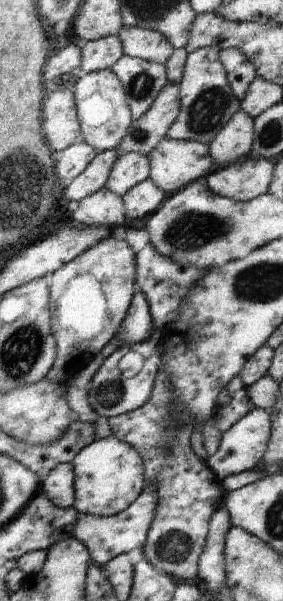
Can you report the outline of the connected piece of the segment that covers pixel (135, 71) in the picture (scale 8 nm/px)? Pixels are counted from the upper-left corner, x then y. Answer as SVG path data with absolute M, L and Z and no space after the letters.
M123 55L110 69L123 85L127 106L129 106L133 120L139 120L153 106L155 98L167 84L166 66L164 64L147 62L137 57Z

